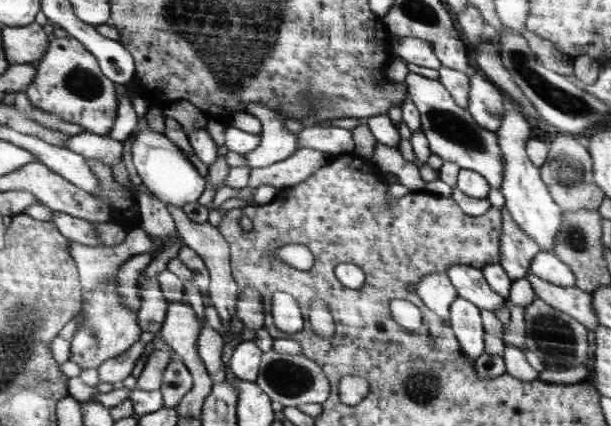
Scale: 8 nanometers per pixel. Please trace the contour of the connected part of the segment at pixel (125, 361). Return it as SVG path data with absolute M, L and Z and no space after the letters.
M138 341L124 354L115 356L114 359L105 360L96 368L99 374L99 383L109 382L117 386L120 385L124 378L131 375L134 365L144 352L144 348L145 344Z

